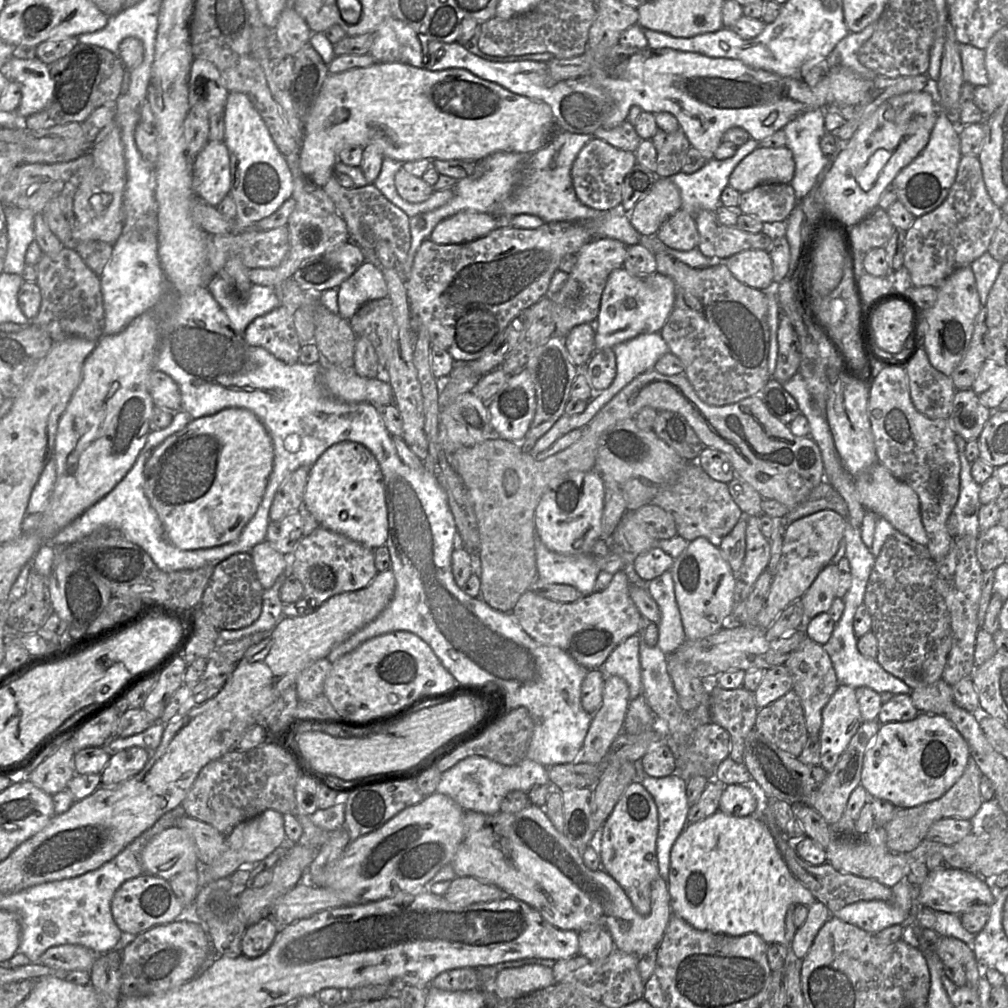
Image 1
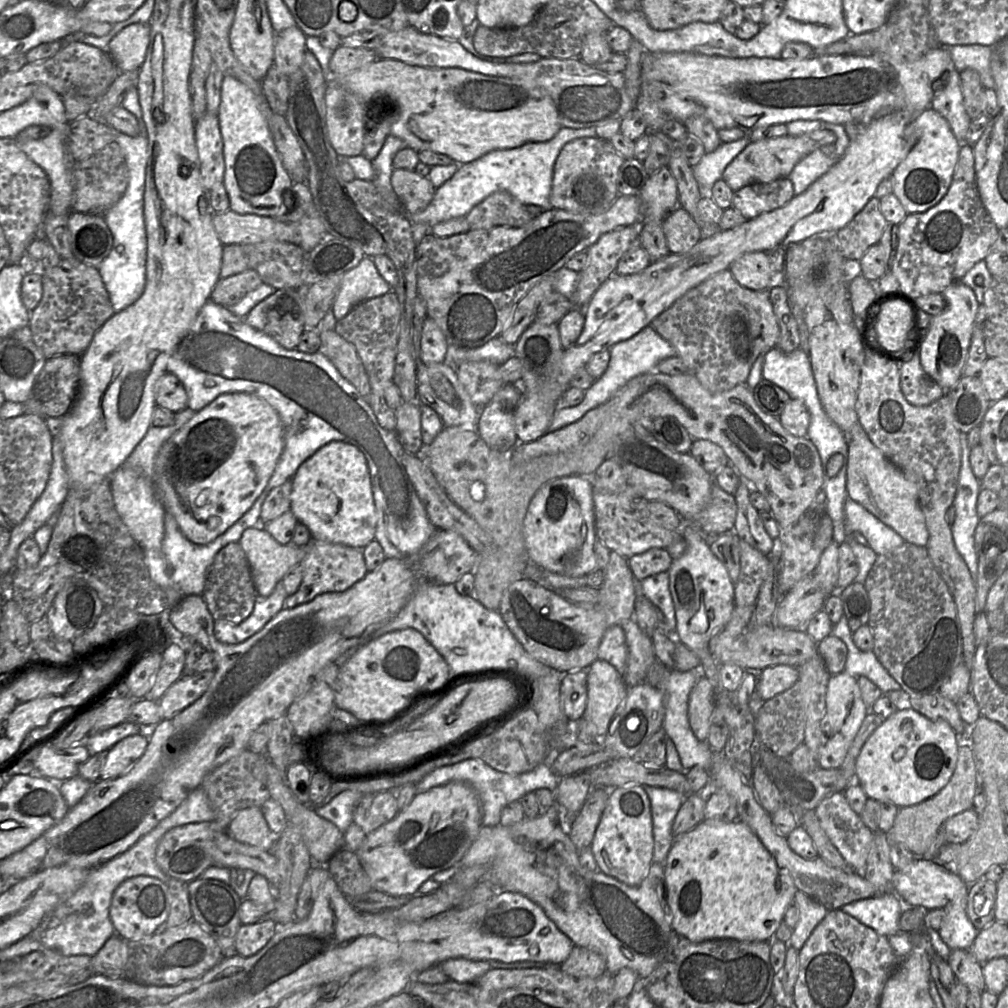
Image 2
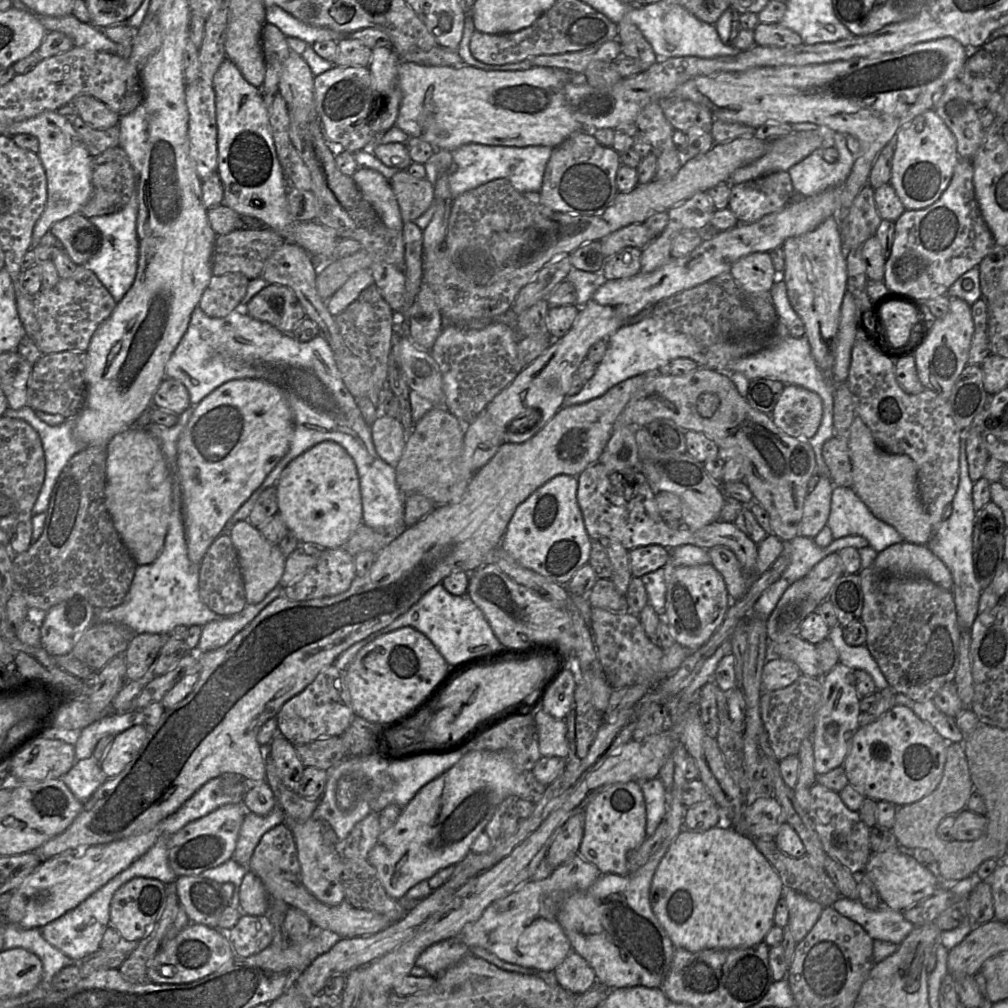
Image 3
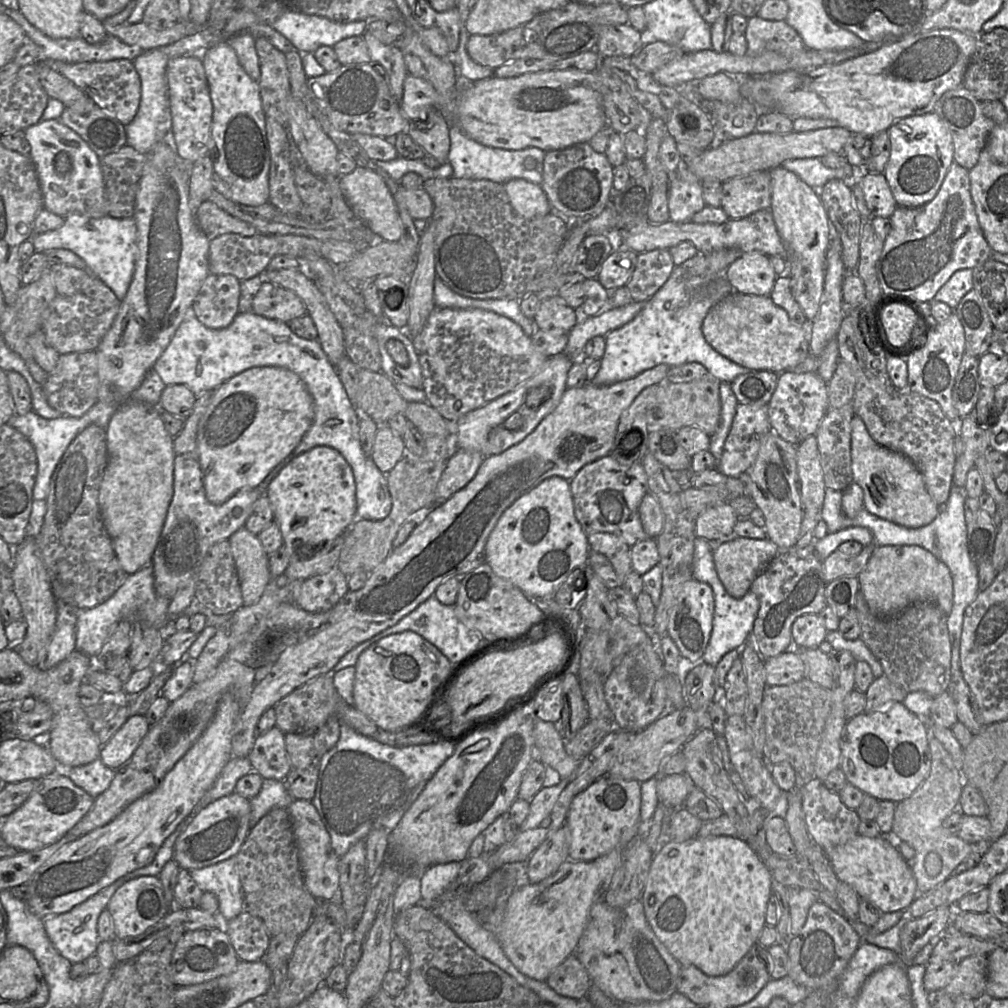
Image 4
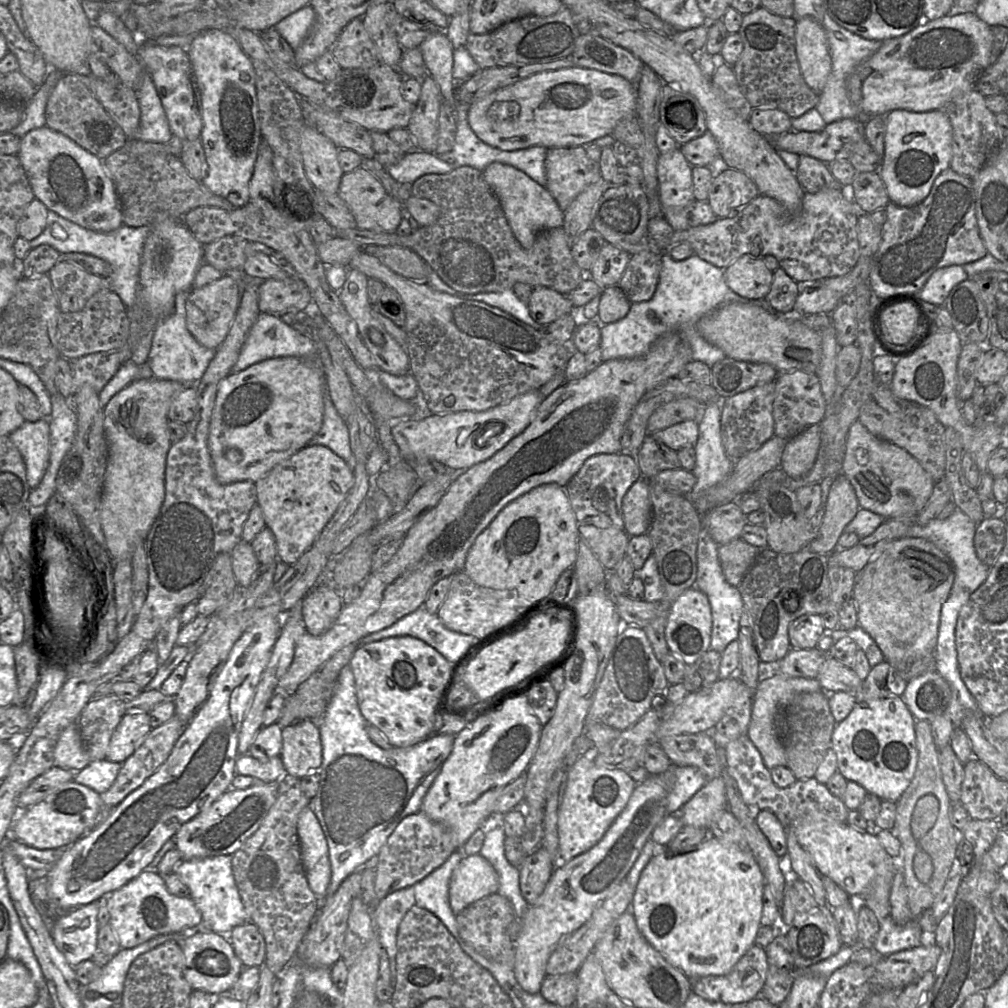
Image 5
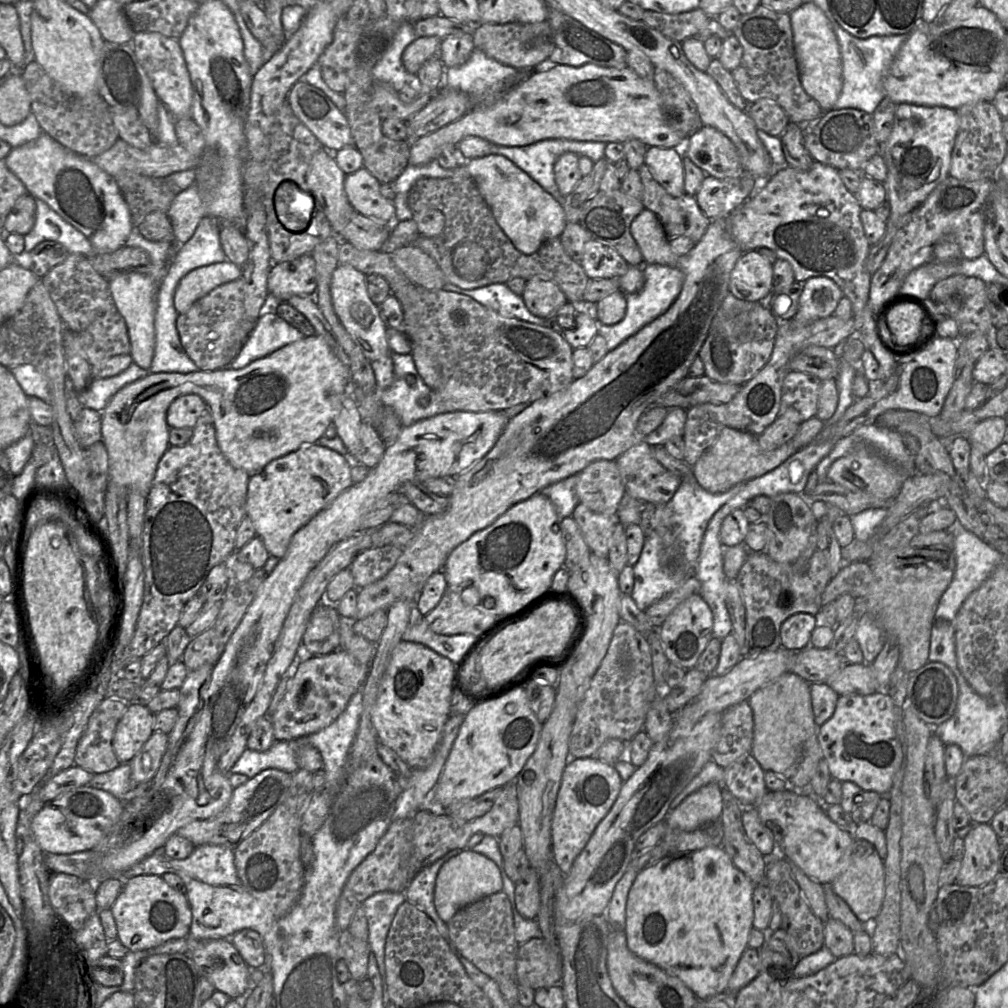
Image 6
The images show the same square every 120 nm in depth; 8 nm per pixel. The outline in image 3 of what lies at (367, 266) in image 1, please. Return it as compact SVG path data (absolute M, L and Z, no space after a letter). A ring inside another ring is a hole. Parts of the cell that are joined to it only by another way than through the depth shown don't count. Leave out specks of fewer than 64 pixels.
M361 270L353 274L328 300L325 301L332 316L342 313L360 293L374 284L371 270Z

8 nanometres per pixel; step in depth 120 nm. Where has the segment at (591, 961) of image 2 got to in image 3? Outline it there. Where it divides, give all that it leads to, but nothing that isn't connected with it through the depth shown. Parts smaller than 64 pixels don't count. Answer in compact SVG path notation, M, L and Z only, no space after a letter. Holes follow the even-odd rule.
M571 952L554 970L557 982L572 994L580 995L597 985L593 968L576 952Z

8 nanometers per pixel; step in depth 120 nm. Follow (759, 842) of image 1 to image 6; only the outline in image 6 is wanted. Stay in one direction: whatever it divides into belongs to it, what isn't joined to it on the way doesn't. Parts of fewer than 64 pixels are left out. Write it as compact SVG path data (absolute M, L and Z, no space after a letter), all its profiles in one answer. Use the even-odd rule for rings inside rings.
M711 846L665 856L655 865L639 871L630 888L626 905L625 924L628 948L637 956L659 966L667 973L680 978L695 993L698 999L708 999L722 994L727 991L729 980L735 972L743 953L749 947L748 941L754 920L754 889L755 884L734 865L731 857L721 846Z

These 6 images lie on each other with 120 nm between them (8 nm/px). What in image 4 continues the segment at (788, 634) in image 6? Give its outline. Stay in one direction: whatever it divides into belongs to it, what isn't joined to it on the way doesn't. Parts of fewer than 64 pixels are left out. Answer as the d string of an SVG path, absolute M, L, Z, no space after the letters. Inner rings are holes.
M804 614L792 625L793 647L797 650L814 649L826 640L828 631L819 614Z

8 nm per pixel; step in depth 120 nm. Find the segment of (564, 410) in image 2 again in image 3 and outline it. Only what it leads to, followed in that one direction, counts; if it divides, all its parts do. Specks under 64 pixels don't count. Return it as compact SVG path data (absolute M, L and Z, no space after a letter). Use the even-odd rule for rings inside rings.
M645 317L618 329L607 339L607 350L597 365L593 377L588 380L579 393L566 396L562 407L585 403L602 396L613 386L639 374L657 371L659 368L676 358L689 358L700 368L708 368L705 348L700 346L688 335L668 331L661 320Z

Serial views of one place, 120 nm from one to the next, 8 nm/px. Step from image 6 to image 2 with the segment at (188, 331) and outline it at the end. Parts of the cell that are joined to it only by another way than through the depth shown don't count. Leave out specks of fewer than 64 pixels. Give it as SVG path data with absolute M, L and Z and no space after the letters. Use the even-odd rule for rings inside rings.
M247 269L227 278L219 279L209 300L217 305L230 307L261 284L263 281L259 274L253 269Z

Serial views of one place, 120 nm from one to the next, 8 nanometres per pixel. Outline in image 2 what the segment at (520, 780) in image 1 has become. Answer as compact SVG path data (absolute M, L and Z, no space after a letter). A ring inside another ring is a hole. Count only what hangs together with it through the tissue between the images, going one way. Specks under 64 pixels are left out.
M466 759L456 764L439 767L427 774L416 784L417 793L423 793L433 787L449 782L458 781L470 785L478 795L481 811L482 825L497 826L500 824L501 813L504 807L520 800L525 794L544 788L555 793L560 777L552 770L549 762L543 762L533 770L521 774L508 774L497 771L480 759Z

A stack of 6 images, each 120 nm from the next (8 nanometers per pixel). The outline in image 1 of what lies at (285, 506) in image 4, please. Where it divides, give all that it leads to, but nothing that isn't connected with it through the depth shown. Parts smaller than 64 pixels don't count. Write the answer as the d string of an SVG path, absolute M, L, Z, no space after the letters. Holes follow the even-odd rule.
M343 441L329 447L311 466L303 508L325 527L373 550L385 546L388 512L383 475L374 455L362 444Z

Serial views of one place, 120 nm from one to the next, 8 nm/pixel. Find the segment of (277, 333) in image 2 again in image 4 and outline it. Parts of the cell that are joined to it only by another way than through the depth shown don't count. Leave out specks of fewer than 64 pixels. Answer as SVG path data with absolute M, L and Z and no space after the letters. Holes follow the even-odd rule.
M264 281L253 297L251 311L284 323L307 313L305 304L295 293L270 281Z

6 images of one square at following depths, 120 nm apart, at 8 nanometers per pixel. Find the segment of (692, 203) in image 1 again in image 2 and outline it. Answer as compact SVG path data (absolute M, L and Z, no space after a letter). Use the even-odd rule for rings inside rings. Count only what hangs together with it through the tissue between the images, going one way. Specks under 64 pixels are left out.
M749 136L730 143L722 143L714 152L706 153L693 167L699 187L708 193L715 182L722 178L726 167L751 142Z

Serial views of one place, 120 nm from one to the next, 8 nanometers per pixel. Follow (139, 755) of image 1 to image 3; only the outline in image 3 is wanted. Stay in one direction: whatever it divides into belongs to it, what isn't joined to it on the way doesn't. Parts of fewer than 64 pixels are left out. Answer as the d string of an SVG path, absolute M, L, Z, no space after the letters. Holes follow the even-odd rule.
M134 725L114 736L100 767L107 779L117 776L133 759L142 747L149 728L143 725Z

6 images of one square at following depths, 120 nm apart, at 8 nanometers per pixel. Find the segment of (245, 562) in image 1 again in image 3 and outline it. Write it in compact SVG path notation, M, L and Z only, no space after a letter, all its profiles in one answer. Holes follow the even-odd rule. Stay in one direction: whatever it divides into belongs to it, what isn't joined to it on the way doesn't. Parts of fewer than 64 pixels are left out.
M222 533L213 541L200 563L199 594L209 609L223 616L237 614L247 605L239 560L229 533Z

